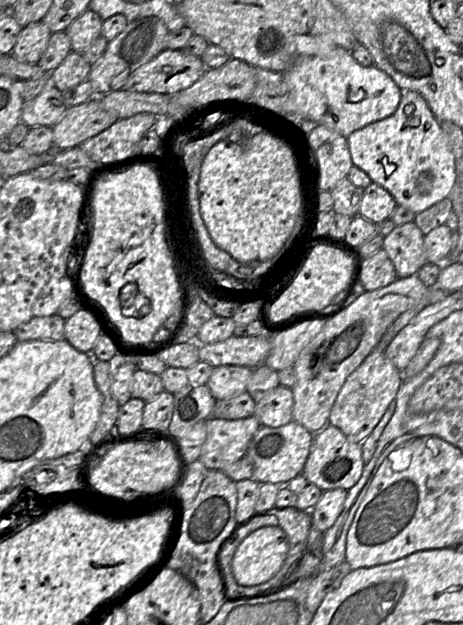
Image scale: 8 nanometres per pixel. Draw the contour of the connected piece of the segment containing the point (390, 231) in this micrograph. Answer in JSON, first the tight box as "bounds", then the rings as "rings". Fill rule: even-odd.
{"bounds":[381,221,425,275],"rings":[[[413,221],[393,223],[382,233],[381,248],[390,258],[397,275],[415,274],[425,260],[424,236]]]}

